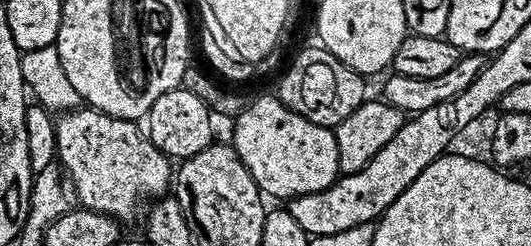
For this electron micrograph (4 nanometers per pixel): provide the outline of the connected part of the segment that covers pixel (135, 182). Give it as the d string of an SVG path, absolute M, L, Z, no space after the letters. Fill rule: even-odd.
M78 108L62 113L56 124L56 161L84 209L126 220L136 216L137 198L156 200L168 191L168 186L170 189L170 159L155 148L148 136L137 131L136 121L116 118L101 110Z

